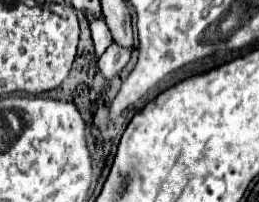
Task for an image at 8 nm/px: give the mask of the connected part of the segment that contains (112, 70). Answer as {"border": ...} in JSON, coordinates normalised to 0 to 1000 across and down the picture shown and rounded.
{"border":[[[432,213],[409,262],[378,292],[378,332],[386,332],[386,361],[402,371],[409,401],[432,401],[471,342],[479,322],[494,312],[502,292],[502,252],[494,243],[471,243],[463,223]]]}

